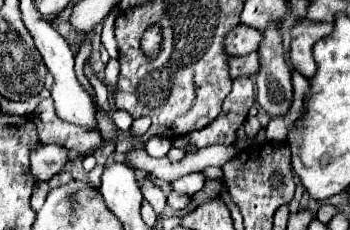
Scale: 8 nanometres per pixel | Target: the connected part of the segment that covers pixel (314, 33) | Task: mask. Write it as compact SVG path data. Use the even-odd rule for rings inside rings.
M298 20L294 22L290 30L290 66L294 70L300 70L302 76L312 78L316 74L316 62L312 58L312 46L320 38L328 36L332 32L332 24L326 22L310 22L310 20Z

